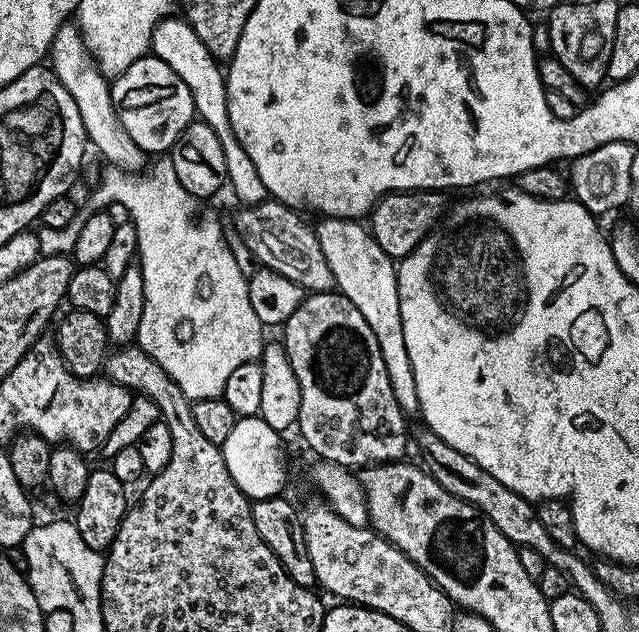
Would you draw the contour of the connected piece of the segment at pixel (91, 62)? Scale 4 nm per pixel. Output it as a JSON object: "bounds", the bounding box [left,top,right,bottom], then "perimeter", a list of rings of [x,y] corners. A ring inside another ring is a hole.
{"bounds":[49,22,148,172],"perimeter":[[[74,22],[64,23],[57,37],[53,37],[49,52],[49,66],[61,81],[61,85],[65,85],[65,89],[73,97],[81,113],[81,121],[85,125],[88,144],[92,148],[96,147],[108,159],[106,162],[110,166],[122,171],[138,172],[148,162],[148,152],[137,146],[133,137],[129,137],[129,133],[125,133],[111,100],[111,83],[108,76],[100,71],[94,57],[91,56],[91,50],[85,45],[83,34],[79,32]]]}

